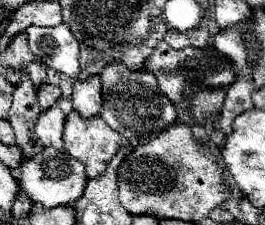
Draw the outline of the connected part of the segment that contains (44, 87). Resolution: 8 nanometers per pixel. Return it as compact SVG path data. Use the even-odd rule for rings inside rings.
M41 84L37 88L37 100L39 100L39 106L43 110L53 106L57 102L57 98L61 98L61 90L57 86L53 86L53 84Z

